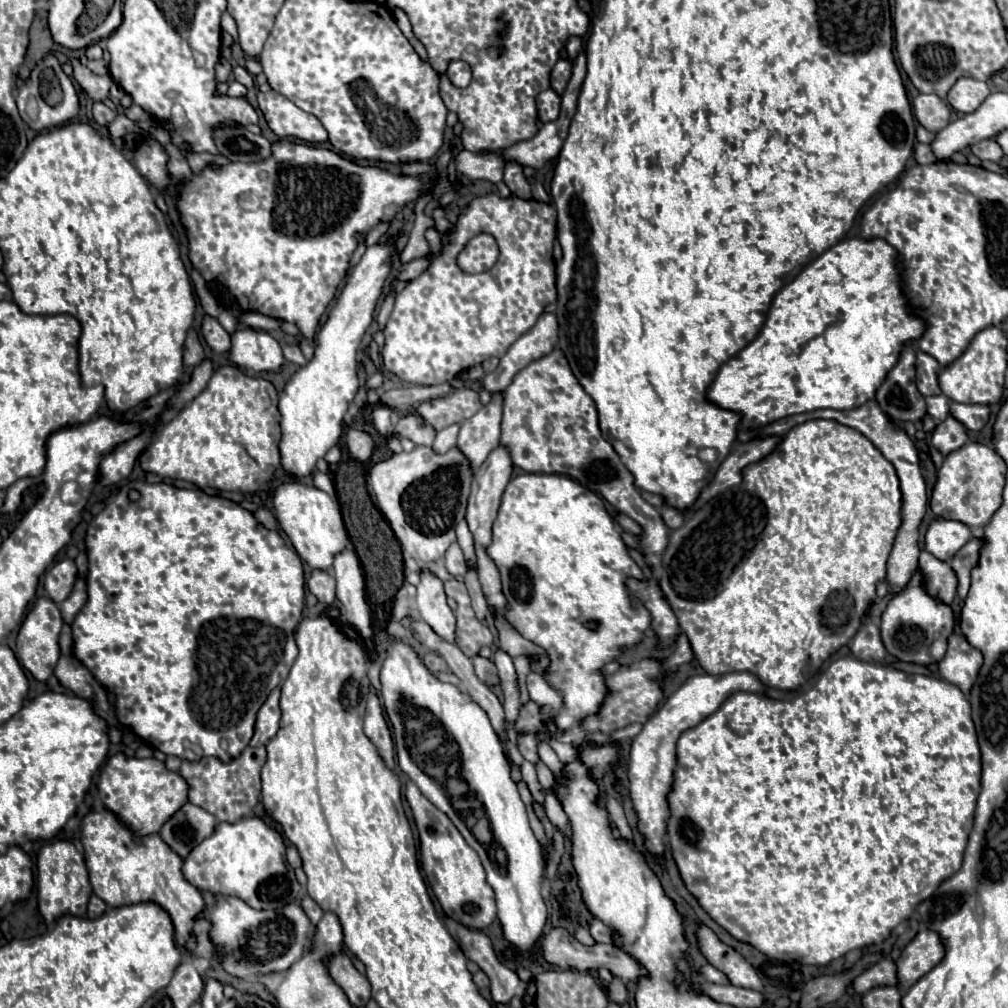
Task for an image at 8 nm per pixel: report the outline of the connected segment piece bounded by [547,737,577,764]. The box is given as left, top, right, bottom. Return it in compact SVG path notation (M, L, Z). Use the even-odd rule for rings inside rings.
M549 739L547 741L551 741L551 745L553 745L553 749L555 749L555 752L557 753L557 756L559 757L560 761L563 761L563 763L567 764L572 761L577 756L577 750L574 744L566 744L566 747L564 743L561 743L559 741L556 741L555 739Z

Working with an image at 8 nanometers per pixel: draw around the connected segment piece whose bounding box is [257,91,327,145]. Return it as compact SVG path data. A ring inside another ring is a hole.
M277 91L259 93L257 101L259 101L259 109L267 119L267 125L279 139L295 137L311 145L327 143L327 131L321 125L321 121L315 115L299 109L281 93Z

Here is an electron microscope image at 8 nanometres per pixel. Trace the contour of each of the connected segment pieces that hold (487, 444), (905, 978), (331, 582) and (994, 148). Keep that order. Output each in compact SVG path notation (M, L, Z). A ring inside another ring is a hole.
M493 395L493 401L471 419L461 423L457 449L465 453L475 471L493 449L497 449L501 436L501 395Z
M923 927L897 961L899 989L905 991L911 987L927 969L939 965L939 961L943 961L943 941L939 941L939 933Z
M313 571L311 579L307 581L309 591L319 599L323 605L331 605L335 601L335 579L327 571Z
M985 139L985 141L979 141L975 145L971 145L971 151L983 161L983 159L989 159L989 161L1001 161L1003 157L1003 149L997 145L995 139Z

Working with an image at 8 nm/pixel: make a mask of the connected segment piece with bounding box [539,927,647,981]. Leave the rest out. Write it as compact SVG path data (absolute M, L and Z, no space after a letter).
M559 927L559 929L551 929L539 945L539 951L545 957L545 963L557 965L561 969L567 967L575 967L579 971L597 971L599 967L607 967L613 975L619 975L627 981L639 981L639 977L647 977L647 969L643 969L643 965L639 965L639 961L635 961L629 953L623 953L623 949L619 949L617 945L593 945L593 947L585 947L581 945L575 937L569 935L567 929Z

